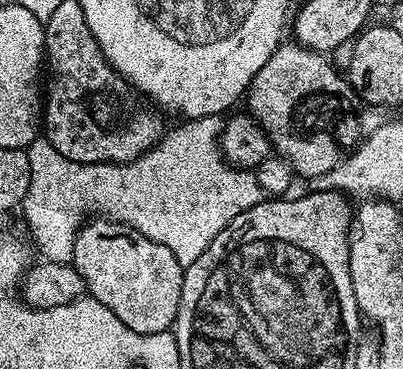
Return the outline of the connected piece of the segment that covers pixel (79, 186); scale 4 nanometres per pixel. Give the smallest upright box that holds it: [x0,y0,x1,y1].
[19,118,263,267]

